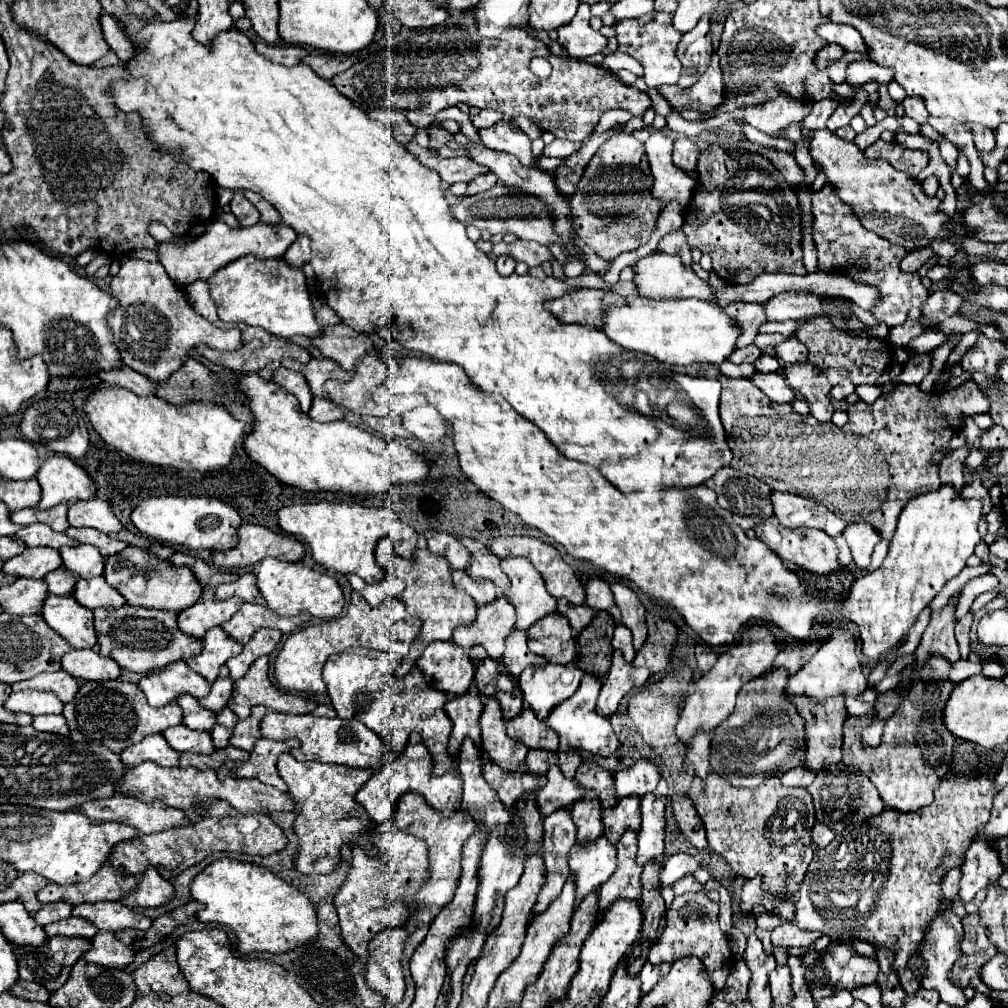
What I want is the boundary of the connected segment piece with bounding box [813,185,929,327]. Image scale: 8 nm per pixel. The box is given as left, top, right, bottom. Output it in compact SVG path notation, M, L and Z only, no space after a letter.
M827 185L813 193L813 239L819 251L819 269L833 271L839 269L845 275L851 275L857 281L869 283L883 293L883 299L875 305L873 315L887 323L889 327L901 325L907 321L907 313L911 307L923 307L929 297L929 291L921 285L919 275L907 275L899 271L899 263L905 257L905 249L891 245L877 233L871 233L859 225L859 219L851 213L849 205L843 205Z

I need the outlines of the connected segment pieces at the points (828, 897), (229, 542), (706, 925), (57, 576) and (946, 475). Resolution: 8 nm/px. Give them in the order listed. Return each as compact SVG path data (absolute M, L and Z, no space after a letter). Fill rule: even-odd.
M981 771L979 777L975 777L975 779L967 779L967 781L943 781L941 787L937 789L937 793L941 793L941 797L937 795L931 805L927 805L927 807L923 807L923 809L919 809L919 811L913 811L913 813L899 813L899 811L895 811L895 809L885 809L883 813L879 813L877 817L871 817L871 819L867 819L867 821L861 821L861 823L847 823L847 825L843 827L843 831L839 831L839 833L835 835L835 839L833 839L825 849L819 849L819 851L815 853L813 861L809 863L809 869L807 869L805 877L823 877L823 881L803 879L801 889L799 889L797 911L795 911L795 923L797 923L801 929L817 929L817 931L821 931L823 935L831 937L833 941L835 941L835 939L845 941L845 939L851 939L851 937L863 939L863 941L867 941L867 943L873 943L873 941L875 941L877 945L881 945L881 947L885 947L885 949L891 949L891 951L895 953L895 969L905 967L907 957L911 955L913 949L917 949L917 947L923 943L923 937L925 937L925 933L927 933L931 921L933 921L933 919L937 917L937 913L939 913L939 905L941 905L941 899L943 899L941 883L943 883L947 871L953 869L953 867L961 867L961 865L963 865L963 855L965 855L967 847L971 845L971 841L973 841L973 837L975 837L979 825L985 825L985 823L987 823L987 817L989 817L989 811L991 811L991 801L993 801L993 797L995 797L995 793L997 793L997 791L993 789L993 783L995 783L993 777L991 777L989 773L983 773L983 771ZM861 897L867 897L867 899L869 899L867 903L871 903L871 911L869 911L869 915L865 915L865 917L861 917L861 901L863 901Z
M161 495L161 497L149 497L149 499L141 501L133 509L131 521L149 539L155 539L163 545L171 545L171 547L183 549L183 551L233 549L239 541L237 529L241 525L239 513L231 505L227 505L219 499L179 497L179 495Z
M683 893L683 895L675 897L671 907L667 909L667 927L663 929L659 941L653 943L647 959L651 963L665 963L665 961L673 963L675 959L693 955L705 965L707 973L711 975L711 979L715 983L715 989L717 991L723 989L731 963L733 963L733 955L731 955L731 947L729 947L729 937L719 929L717 913L719 913L717 903L711 901L703 893Z
M57 569L45 577L49 585L49 593L53 595L71 595L77 583L77 577L67 569Z
M967 445L945 455L945 459L939 463L939 475L941 475L943 483L955 485L959 491L963 489L963 485L965 485L963 467L965 467L967 455L969 455L969 447Z

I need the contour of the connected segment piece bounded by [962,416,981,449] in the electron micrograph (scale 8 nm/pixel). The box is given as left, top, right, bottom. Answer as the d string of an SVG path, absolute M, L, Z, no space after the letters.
M970 416L963 418L963 421L965 421L964 423L966 423L963 424L964 428L962 430L964 435L966 435L965 437L966 437L967 445L969 446L968 443L974 443L973 446L979 449L977 444L979 444L979 440L980 440L980 436L979 436L981 434L980 429L978 428L978 426L975 424L972 417Z

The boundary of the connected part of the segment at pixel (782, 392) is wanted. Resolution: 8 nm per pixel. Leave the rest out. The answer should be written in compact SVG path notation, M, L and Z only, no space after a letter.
M755 371L749 377L769 399L777 403L791 403L793 401L793 391L785 383L785 377L781 373L759 373Z

